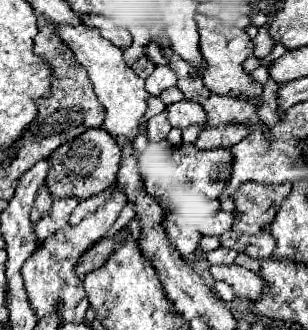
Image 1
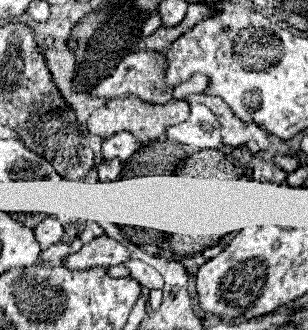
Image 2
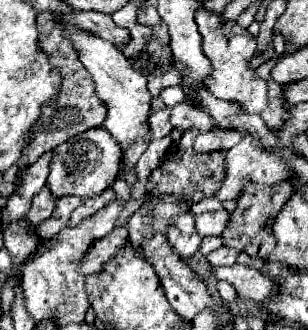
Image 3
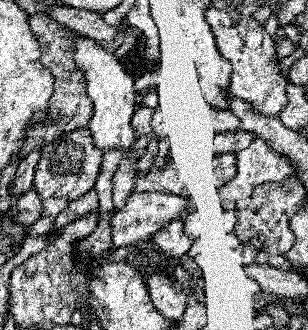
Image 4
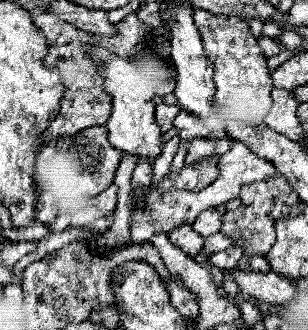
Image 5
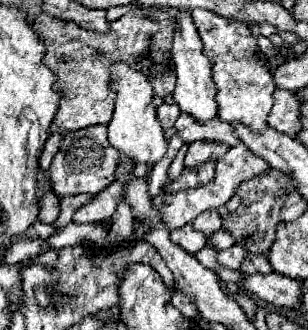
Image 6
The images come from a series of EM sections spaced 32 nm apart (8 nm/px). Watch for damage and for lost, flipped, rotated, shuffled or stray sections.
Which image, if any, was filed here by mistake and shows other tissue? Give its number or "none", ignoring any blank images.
2

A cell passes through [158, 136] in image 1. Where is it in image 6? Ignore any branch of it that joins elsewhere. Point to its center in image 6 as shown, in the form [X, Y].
[167, 114]

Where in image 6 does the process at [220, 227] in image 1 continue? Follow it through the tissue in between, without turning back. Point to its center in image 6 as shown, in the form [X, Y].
[209, 222]

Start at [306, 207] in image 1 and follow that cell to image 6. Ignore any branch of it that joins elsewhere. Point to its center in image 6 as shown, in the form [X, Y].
[303, 246]

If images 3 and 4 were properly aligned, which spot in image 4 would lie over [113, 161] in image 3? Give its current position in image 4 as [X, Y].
[95, 163]

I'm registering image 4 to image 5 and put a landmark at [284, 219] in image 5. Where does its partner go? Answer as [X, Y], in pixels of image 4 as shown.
[299, 218]

